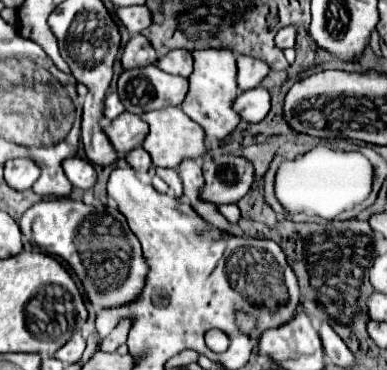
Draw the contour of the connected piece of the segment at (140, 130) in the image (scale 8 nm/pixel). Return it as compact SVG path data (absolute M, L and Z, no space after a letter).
M122 113L110 125L104 127L104 133L116 153L124 155L126 151L132 151L142 143L142 137L146 137L146 123L142 123L138 115Z

